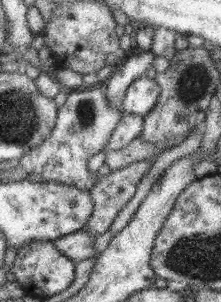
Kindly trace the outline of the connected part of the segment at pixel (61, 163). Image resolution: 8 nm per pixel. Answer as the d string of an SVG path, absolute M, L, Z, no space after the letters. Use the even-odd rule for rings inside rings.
M99 84L86 87L84 91L72 91L57 109L57 118L50 133L41 144L31 148L27 154L19 157L19 166L28 174L36 173L44 180L90 191L97 180L96 173L88 172L86 162L103 150L115 125L121 118L122 109L112 109L107 104Z

